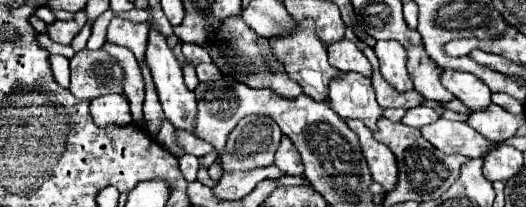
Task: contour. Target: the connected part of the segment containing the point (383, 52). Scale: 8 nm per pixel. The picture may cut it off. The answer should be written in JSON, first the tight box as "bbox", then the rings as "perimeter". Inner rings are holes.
{"bbox":[374,40,412,92],"perimeter":[[[378,40],[374,46],[374,52],[380,60],[380,72],[384,80],[388,80],[396,90],[406,92],[412,90],[412,80],[406,70],[406,50],[396,40]]]}

